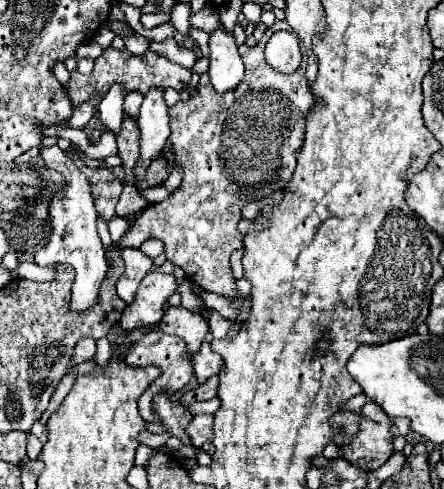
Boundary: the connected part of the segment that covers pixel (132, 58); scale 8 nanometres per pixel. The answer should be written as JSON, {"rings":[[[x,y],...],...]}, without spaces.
{"rings":[[[108,47],[96,59],[94,71],[90,75],[82,75],[80,71],[72,71],[70,79],[64,83],[64,91],[66,91],[72,107],[76,107],[80,103],[90,101],[92,97],[104,97],[114,83],[120,83],[124,87],[124,93],[138,91],[138,93],[146,95],[146,91],[150,91],[152,87],[162,87],[162,89],[172,87],[176,91],[182,91],[182,89],[188,87],[190,77],[192,77],[192,69],[186,69],[186,67],[182,67],[178,63],[172,63],[170,59],[158,55],[158,53],[150,51],[150,49],[144,55],[130,55],[130,51],[126,51],[126,49],[116,51],[116,49]]]}

